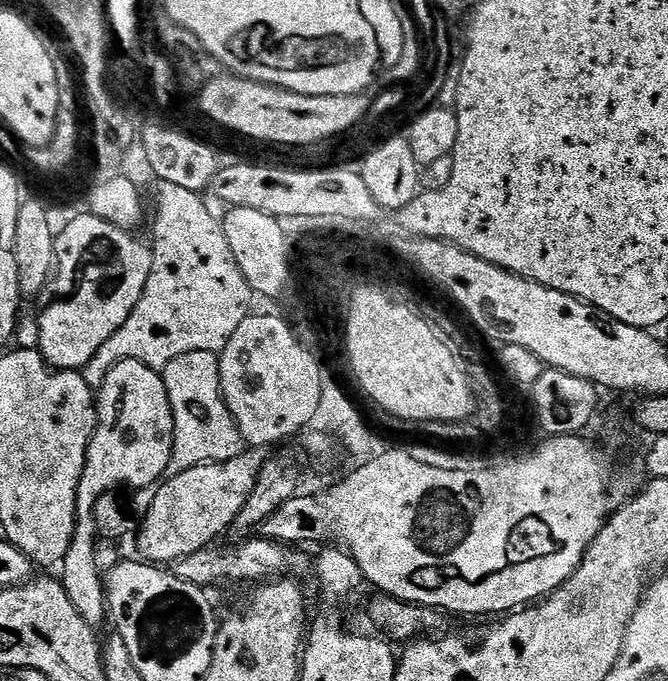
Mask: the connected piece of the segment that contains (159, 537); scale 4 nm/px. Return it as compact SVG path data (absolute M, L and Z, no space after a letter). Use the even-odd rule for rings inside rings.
M241 454L225 464L203 464L177 476L168 476L155 489L156 497L153 498L152 505L148 508L148 517L144 520L144 529L140 532L140 552L144 555L141 557L156 566L172 566L175 560L195 557L198 550L215 545L216 539L232 523L235 525L239 521L240 511L246 506L248 496L256 486L257 477L257 465L252 465L248 454Z

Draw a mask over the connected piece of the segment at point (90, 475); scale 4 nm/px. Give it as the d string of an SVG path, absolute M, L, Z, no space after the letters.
M137 360L118 362L118 366L114 366L110 370L110 374L106 374L104 385L98 390L96 432L92 436L92 441L88 444L86 466L82 470L82 478L78 486L78 502L76 503L77 529L95 529L98 500L103 496L120 490L116 488L150 487L149 489L151 489L167 473L173 450L174 410L172 409L170 394L166 388L163 375L157 369L146 366Z

